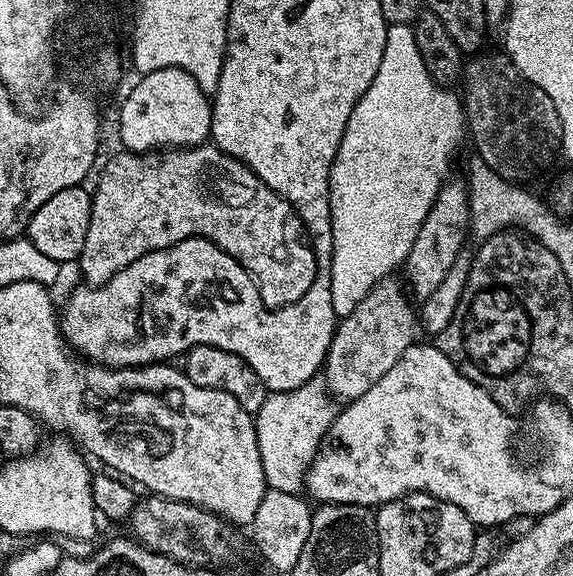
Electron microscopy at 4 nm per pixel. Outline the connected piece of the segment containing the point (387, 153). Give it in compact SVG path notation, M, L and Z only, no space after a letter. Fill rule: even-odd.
M389 25L387 46L383 46L383 62L379 62L375 82L371 82L367 94L355 102L355 110L351 110L351 118L347 118L347 130L343 130L341 145L329 171L333 235L331 306L335 306L338 318L349 316L380 280L386 280L404 265L411 242L415 242L415 234L419 226L423 226L423 218L427 218L439 190L450 179L453 155L461 144L461 135L464 137L467 132L462 97L451 91L428 76L412 27Z

